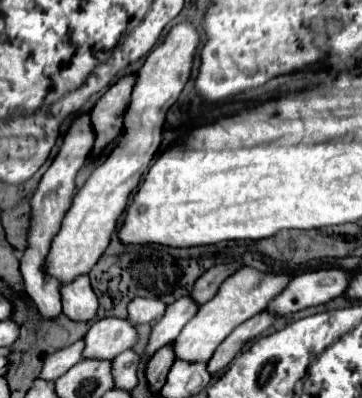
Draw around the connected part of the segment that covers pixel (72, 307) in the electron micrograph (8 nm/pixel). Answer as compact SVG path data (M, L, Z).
M81 274L73 282L61 286L61 302L63 314L71 320L91 320L97 314L97 296L91 290L89 276Z

